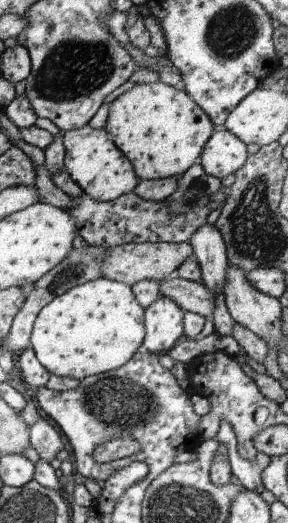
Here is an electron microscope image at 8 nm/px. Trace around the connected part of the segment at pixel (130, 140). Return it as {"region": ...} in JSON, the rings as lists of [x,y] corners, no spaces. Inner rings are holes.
{"region":[[[162,81],[156,83],[140,83],[134,85],[132,89],[122,93],[115,101],[112,101],[110,105],[109,115],[106,121],[105,131],[108,133],[111,141],[116,145],[116,148],[132,163],[135,175],[139,180],[158,180],[163,178],[170,178],[183,175],[192,167],[192,165],[200,163],[200,157],[208,139],[213,135],[213,122],[209,119],[209,116],[187,95],[186,91],[178,91],[175,87],[166,85]]]}

